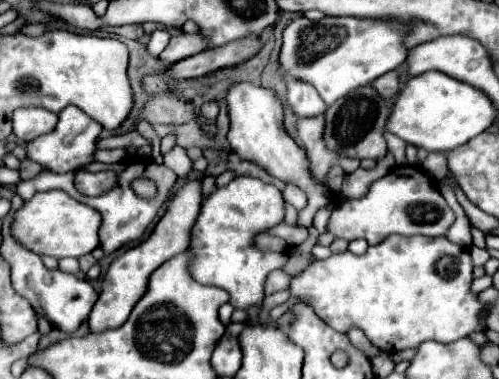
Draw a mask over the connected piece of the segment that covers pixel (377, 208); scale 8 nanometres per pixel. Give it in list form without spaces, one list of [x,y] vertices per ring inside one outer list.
[[[395,166],[389,174],[375,180],[361,198],[345,198],[333,194],[335,210],[329,220],[329,230],[337,238],[355,240],[365,238],[371,246],[381,244],[391,234],[401,236],[443,236],[455,222],[453,210],[447,206],[441,192],[433,186],[429,176],[417,166]]]

